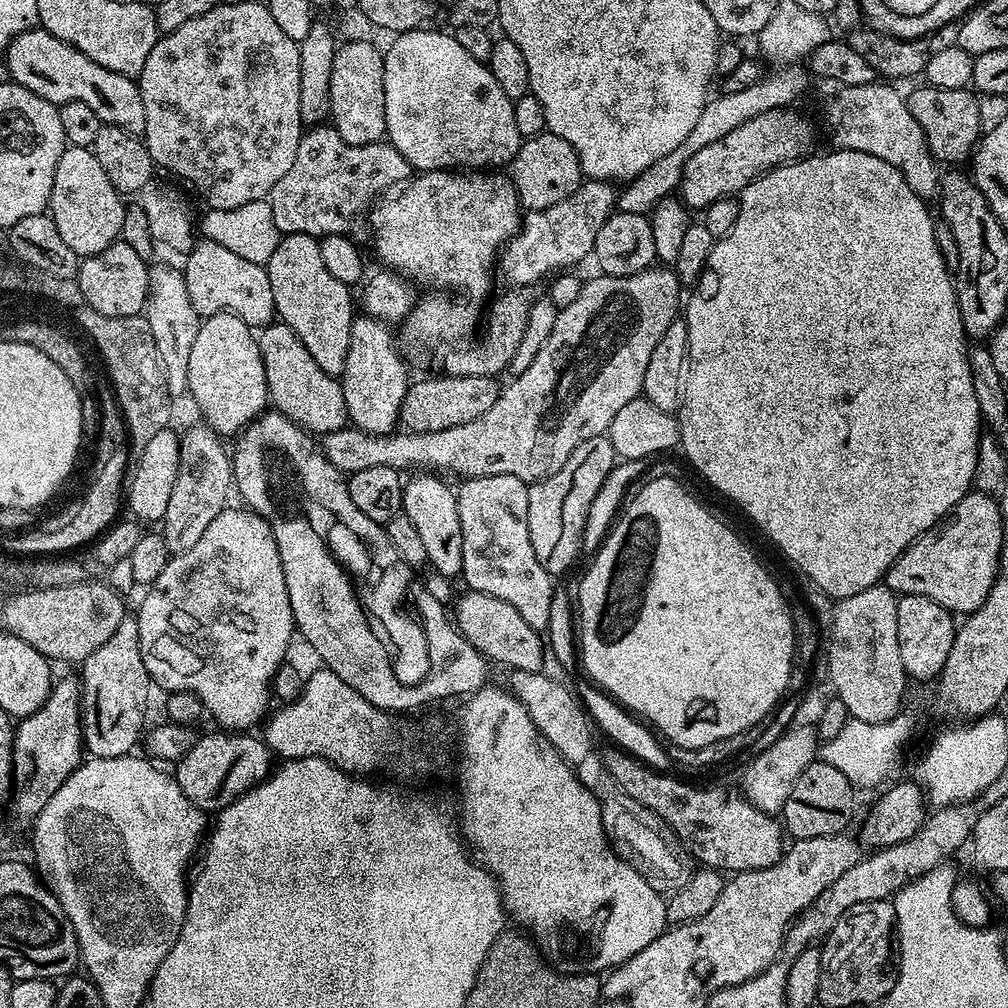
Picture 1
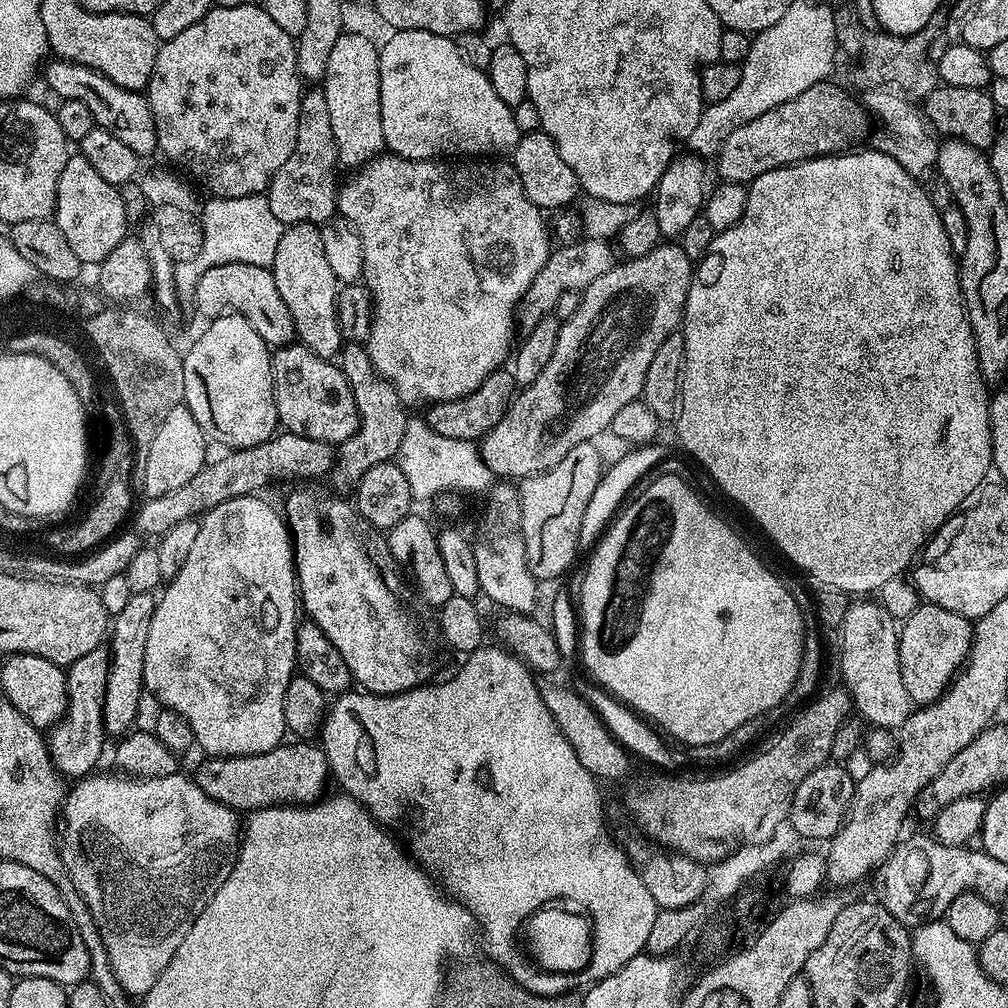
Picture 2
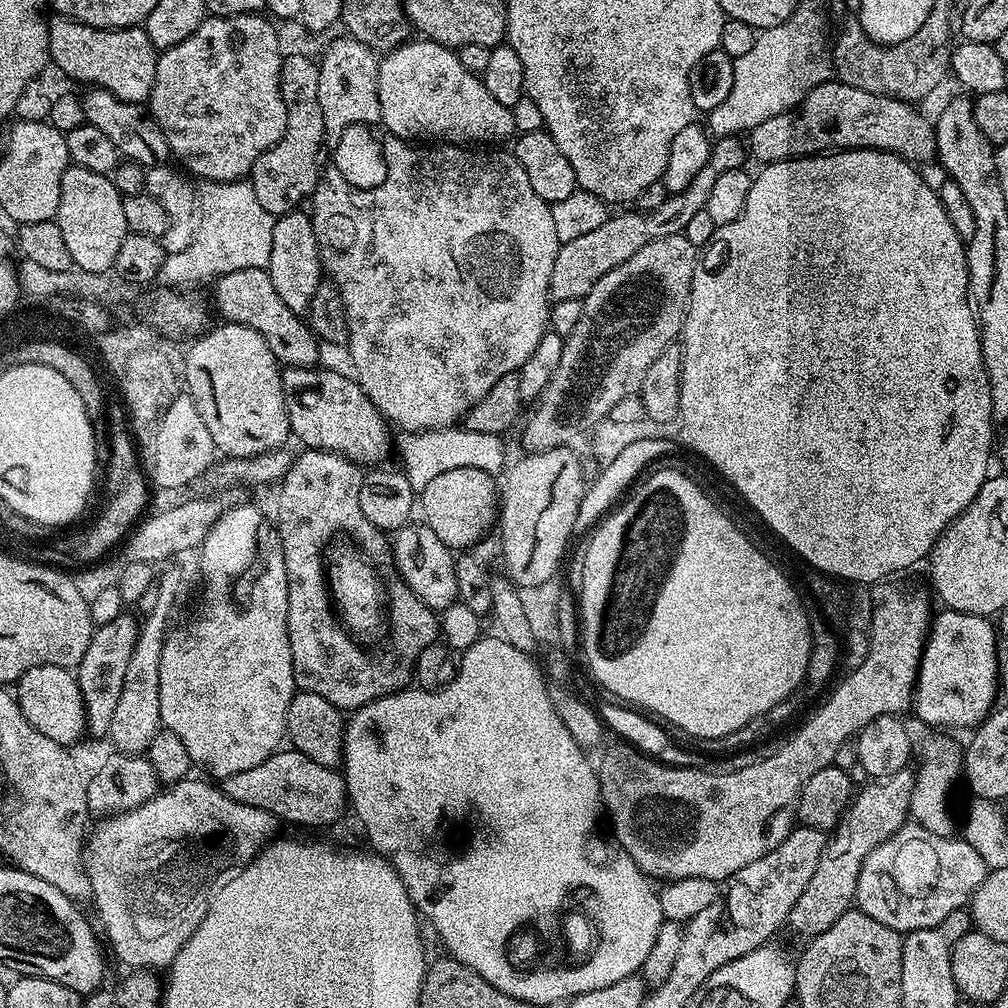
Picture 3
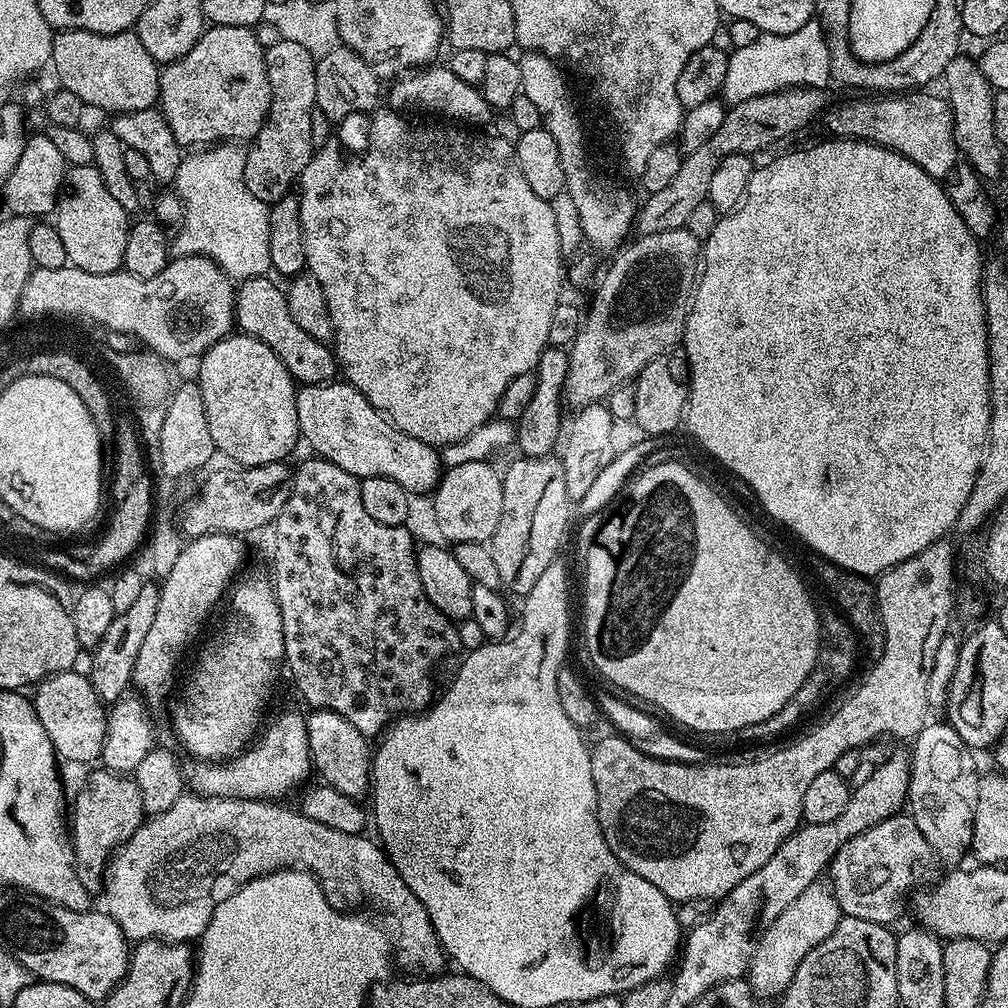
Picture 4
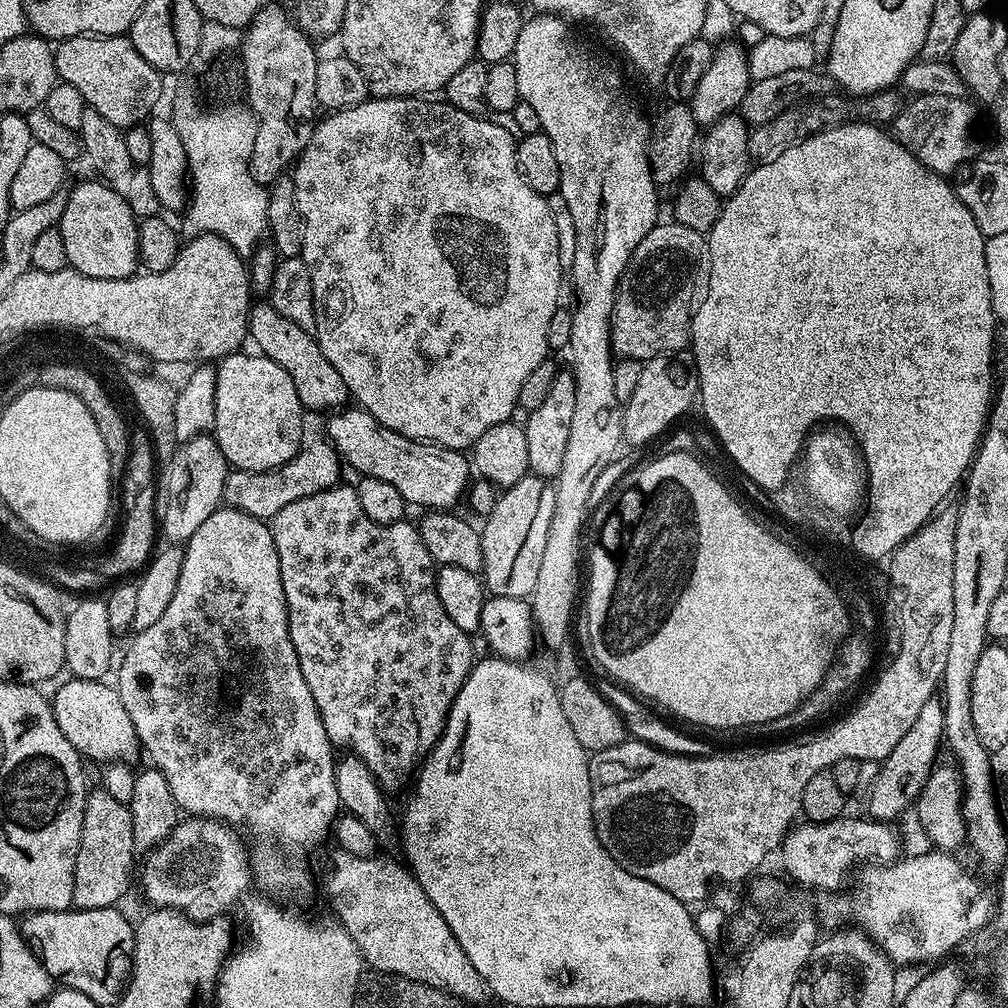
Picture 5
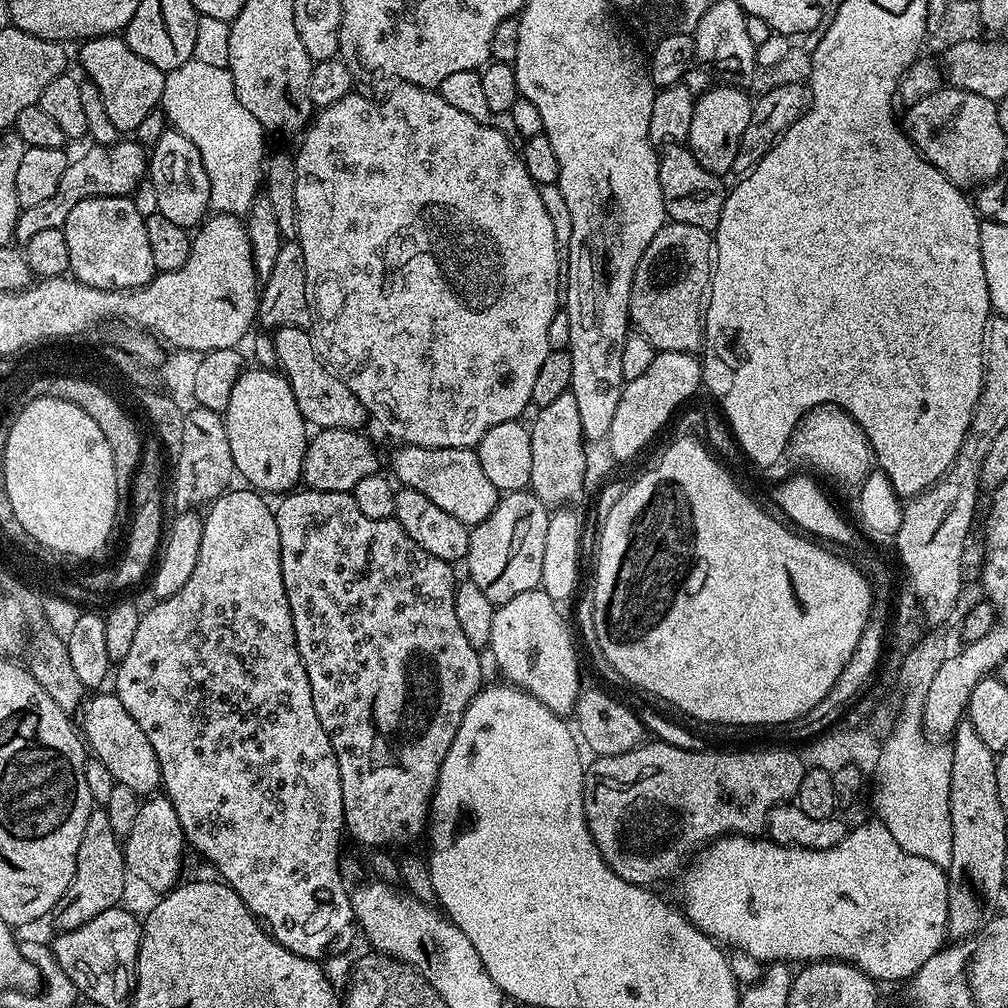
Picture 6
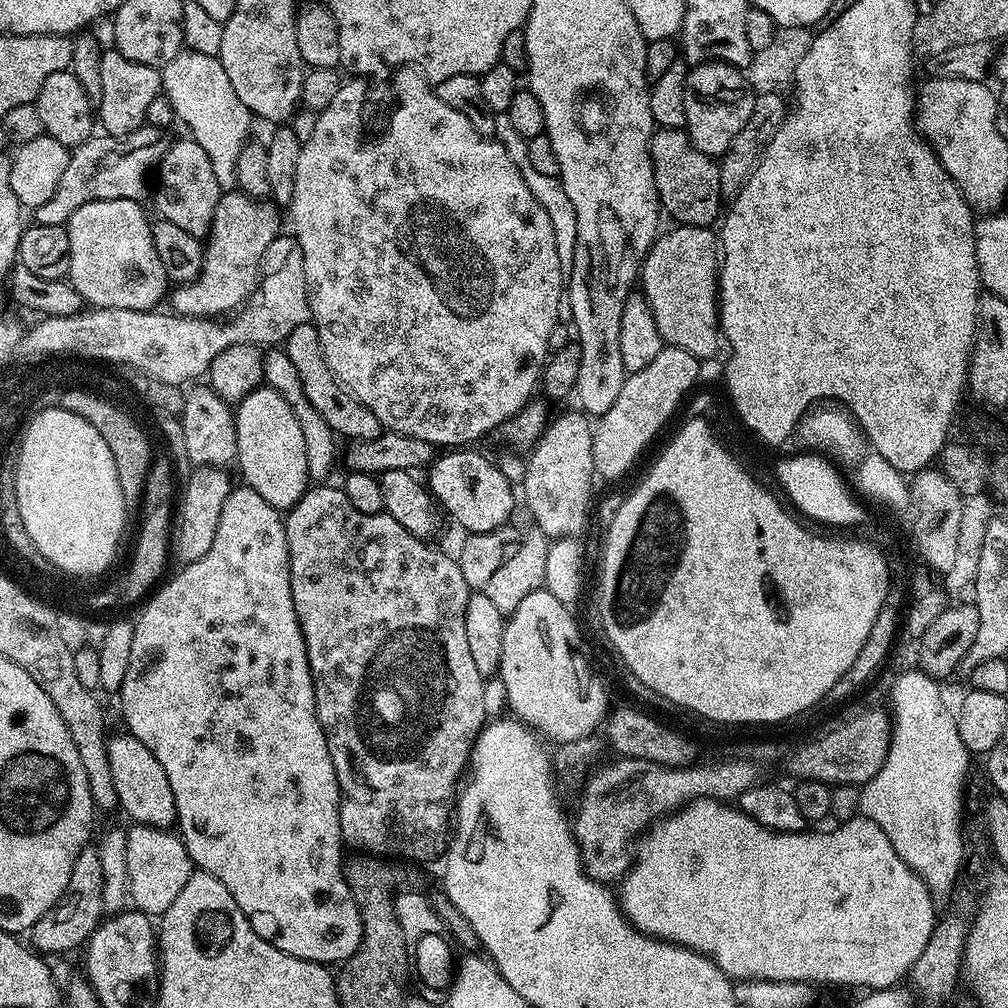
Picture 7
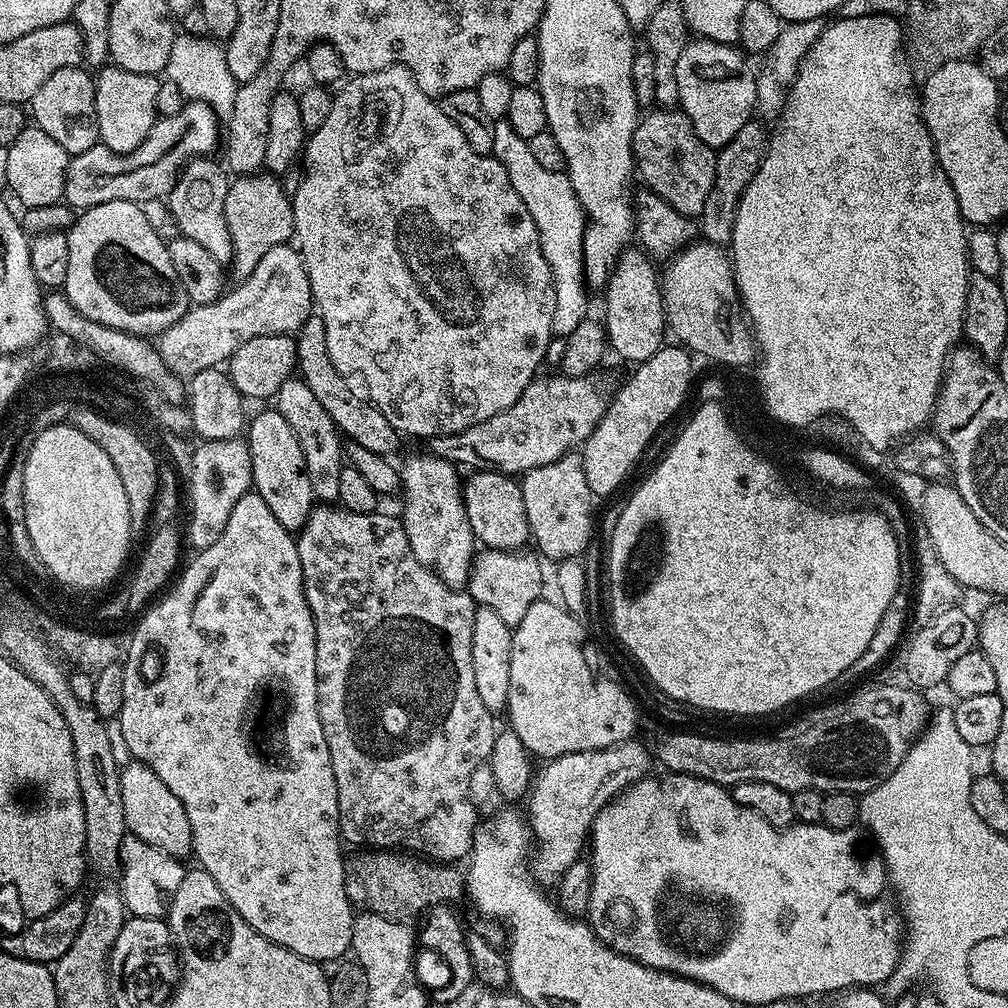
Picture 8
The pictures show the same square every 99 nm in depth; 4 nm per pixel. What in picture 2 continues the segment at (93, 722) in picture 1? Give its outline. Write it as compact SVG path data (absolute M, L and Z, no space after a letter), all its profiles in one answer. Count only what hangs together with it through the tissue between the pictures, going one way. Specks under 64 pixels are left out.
M133 592L130 602L126 602L126 610L118 614L111 621L110 635L108 638L109 664L107 674L107 688L103 704L104 731L109 736L125 735L133 724L140 706L140 700L144 697L144 656L146 654L146 640L150 629L151 616L154 614L157 597L150 592Z

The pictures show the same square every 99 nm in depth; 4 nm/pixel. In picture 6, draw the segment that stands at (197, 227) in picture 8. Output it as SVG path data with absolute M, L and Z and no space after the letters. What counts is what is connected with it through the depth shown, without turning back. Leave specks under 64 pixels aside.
M169 130L150 149L147 175L152 176L152 192L156 195L155 211L161 212L170 222L192 230L209 215L210 178L206 178L206 166L202 166L202 154L186 134Z

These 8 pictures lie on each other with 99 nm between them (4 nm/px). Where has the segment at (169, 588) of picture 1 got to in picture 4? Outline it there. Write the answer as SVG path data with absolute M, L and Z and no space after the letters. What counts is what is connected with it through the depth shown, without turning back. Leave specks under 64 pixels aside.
M248 578L231 591L230 610L218 631L202 648L179 696L171 701L172 726L193 759L223 762L240 755L255 739L264 708L284 660L284 635L276 592L269 579Z

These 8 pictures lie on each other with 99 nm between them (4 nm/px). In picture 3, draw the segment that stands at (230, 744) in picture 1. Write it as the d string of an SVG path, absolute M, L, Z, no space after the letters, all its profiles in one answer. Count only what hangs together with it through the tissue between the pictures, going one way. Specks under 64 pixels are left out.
M279 750L258 766L222 780L224 793L242 806L258 806L277 821L301 824L304 828L324 828L336 824L349 807L348 790L343 775L336 768L319 765L295 750Z

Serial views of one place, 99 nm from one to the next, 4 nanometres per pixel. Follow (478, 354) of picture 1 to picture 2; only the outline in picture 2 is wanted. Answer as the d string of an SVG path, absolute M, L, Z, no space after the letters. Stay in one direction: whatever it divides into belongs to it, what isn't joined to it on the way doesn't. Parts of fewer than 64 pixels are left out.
M578 238L573 242L563 243L560 249L549 251L546 262L538 274L534 274L534 280L526 290L526 294L516 304L516 318L514 321L517 329L521 328L521 333L528 333L542 322L542 318L553 315L558 306L558 298L567 292L583 293L585 288L589 288L602 274L606 274L612 269L614 257L612 257L613 245L607 240L589 240Z

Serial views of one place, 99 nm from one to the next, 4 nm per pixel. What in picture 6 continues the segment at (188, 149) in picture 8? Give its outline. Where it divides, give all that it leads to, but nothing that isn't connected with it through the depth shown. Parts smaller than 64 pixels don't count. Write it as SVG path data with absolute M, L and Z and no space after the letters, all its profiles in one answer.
M121 138L115 144L103 146L88 146L80 157L69 159L66 174L62 174L62 182L58 182L58 190L54 190L51 198L46 198L42 206L30 206L21 211L16 219L17 241L23 242L34 238L41 230L54 230L63 228L70 210L78 206L86 198L99 196L127 196L133 195L132 191L140 184L140 179L145 179L148 171L149 153L144 145L137 144L135 139Z

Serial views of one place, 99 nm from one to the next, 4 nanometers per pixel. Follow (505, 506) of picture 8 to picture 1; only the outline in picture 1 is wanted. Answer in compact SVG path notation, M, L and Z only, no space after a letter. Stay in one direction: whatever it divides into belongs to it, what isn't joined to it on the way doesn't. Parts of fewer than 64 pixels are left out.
M283 322L265 324L259 329L260 353L266 370L266 386L271 407L282 413L290 422L309 434L323 434L345 427L349 423L346 398L342 398L342 386L337 377L326 374L318 362L314 362L310 350Z

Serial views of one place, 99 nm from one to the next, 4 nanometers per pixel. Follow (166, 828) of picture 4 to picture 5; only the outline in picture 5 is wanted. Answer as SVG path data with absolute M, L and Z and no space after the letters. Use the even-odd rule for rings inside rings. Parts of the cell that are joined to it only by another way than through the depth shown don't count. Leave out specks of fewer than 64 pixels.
M202 816L181 819L174 830L158 847L143 857L144 869L139 869L138 884L144 887L144 896L151 907L173 908L191 920L212 920L227 913L228 907L253 883L250 867L250 852L240 841L235 827L222 820L206 820ZM341 850L334 852L332 865L324 876L324 892L336 911L335 919L339 927L348 932L350 938L354 938L369 969L376 968L372 970L380 974L404 976L408 980L417 980L420 984L429 984L432 988L440 988L465 1002L486 996L483 978L478 970L474 970L474 966L470 966L470 958L466 958L462 946L458 946L458 938L454 938L450 926L446 926L446 918L438 914L438 906L430 902L426 890L422 890L420 883L399 859L385 854L355 856Z

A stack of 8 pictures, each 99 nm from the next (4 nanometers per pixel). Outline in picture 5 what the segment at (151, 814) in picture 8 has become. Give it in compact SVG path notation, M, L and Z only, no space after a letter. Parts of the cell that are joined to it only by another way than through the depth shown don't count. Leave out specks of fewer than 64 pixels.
M68 678L65 681L56 693L51 693L50 703L62 734L66 734L76 753L88 762L134 761L136 752L141 751L140 739L115 687L104 680Z

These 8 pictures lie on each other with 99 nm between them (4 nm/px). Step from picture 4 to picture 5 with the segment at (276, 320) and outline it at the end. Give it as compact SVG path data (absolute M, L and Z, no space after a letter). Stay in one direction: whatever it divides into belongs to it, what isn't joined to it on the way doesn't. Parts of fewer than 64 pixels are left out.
M270 302L256 303L251 305L248 313L248 336L260 347L257 348L259 355L278 362L286 374L290 374L290 382L294 382L294 390L298 390L298 398L305 409L312 411L313 408L316 412L324 413L343 409L350 400L348 387L346 382L342 382L342 374L330 366L330 358L322 354L315 335L302 330L302 326L294 326L294 322L278 314Z

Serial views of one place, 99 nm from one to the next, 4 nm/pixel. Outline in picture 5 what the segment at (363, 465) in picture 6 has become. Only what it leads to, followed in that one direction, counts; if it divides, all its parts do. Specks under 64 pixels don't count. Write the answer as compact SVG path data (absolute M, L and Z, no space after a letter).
M320 438L313 444L305 443L300 453L290 458L290 462L274 470L265 472L229 471L225 478L223 503L229 508L237 508L254 518L268 522L278 514L278 510L290 506L290 502L298 502L298 498L318 494L327 488L335 488L342 480L340 468L342 469L340 455L327 439Z

